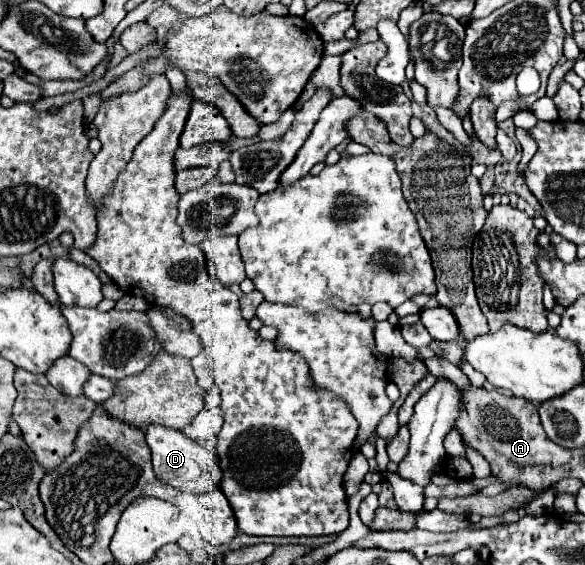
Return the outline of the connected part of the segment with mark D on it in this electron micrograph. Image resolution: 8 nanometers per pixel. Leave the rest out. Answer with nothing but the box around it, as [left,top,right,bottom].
[146,424,222,492]

